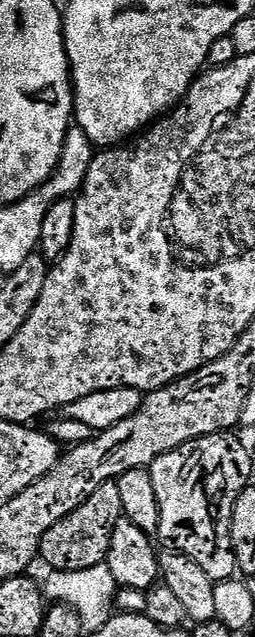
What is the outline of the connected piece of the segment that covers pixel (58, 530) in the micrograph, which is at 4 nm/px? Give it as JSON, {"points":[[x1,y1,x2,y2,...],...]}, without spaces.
{"points":[[116,482,105,483,75,513,55,525,43,537,40,558,54,571,79,571,102,566,109,558,111,533,121,520,121,502]]}

